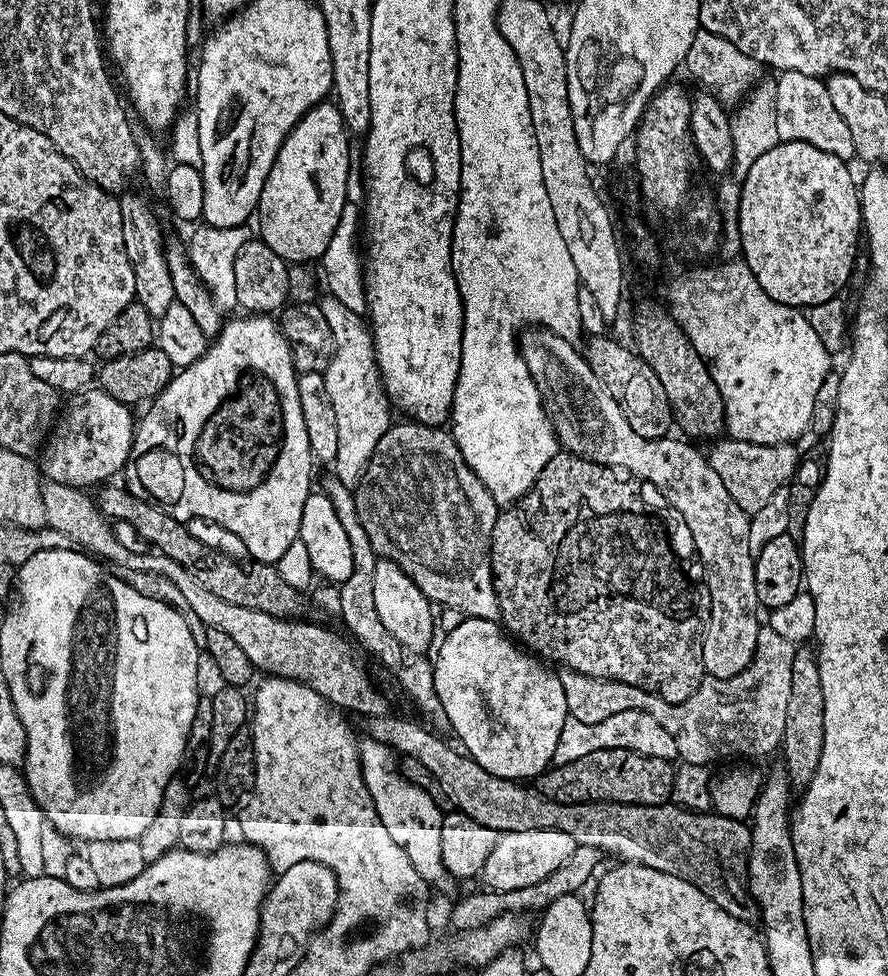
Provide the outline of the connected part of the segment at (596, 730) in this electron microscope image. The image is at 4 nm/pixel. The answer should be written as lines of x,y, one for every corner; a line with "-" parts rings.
626,710
626,714
614,714
614,718
606,718
606,722
587,724
569,718
562,726
562,734
558,738
558,746
554,750
552,764
569,764
578,758
586,758
586,754
594,754
594,750
634,750
650,758
662,758
675,761
677,759
674,738
658,718
638,710

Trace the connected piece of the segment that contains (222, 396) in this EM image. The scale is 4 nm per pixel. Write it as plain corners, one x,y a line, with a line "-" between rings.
240,314
237,320
223,325
218,335
209,343
204,351
190,365
189,368
179,369
172,380
155,400
151,401
148,413
139,417
132,437
132,449
128,455
126,473
128,481
126,487
140,500
155,502
164,511
170,513
175,520
192,522
196,520
209,520
212,524
221,524
232,536
237,536
244,543
253,561
262,564
275,564
286,550
290,550
292,543
299,537
300,523
302,522
302,508
306,498
313,491
312,464
314,457
310,450
310,438
306,438
306,422
302,422
302,402
298,402
297,370
292,365
290,346
286,342
284,333
280,331
279,323
268,314

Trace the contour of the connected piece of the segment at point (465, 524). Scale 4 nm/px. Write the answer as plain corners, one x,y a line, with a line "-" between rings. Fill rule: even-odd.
396,422
386,430
381,441
378,442
376,452
369,458
369,464
360,476
359,484
354,488
356,509
362,530
366,530
366,538
370,538
370,546
376,551
377,557
398,565
414,582
414,586
418,586
418,590
422,590
422,594
426,594
428,600
442,602
448,610
459,612
468,618
499,621
500,607
492,581
492,531
498,515
496,499
492,497
490,490
486,490
486,486
480,481
478,474
474,474
474,470
470,470
470,466
466,466
451,431
431,424
404,423
408,424

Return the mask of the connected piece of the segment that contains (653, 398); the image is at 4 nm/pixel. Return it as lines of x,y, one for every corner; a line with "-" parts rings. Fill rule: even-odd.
592,334
587,337
588,348
583,349
584,359
592,368
592,373
610,390
614,402
626,414
626,422
630,422
630,430
634,434
642,434
647,440
663,440
673,431
672,407
666,398
666,390
662,390
662,382
658,382
658,374
650,370
650,366
631,347
611,340
608,334

